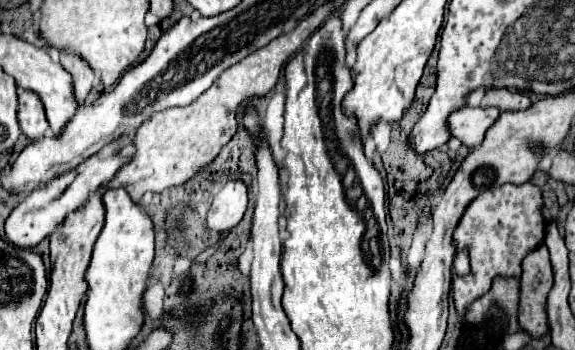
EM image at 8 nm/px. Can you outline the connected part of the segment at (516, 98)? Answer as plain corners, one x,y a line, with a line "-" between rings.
489,89
481,99
481,107
497,107
501,111
527,109
529,105
531,105
531,99
525,93
511,91
511,89

